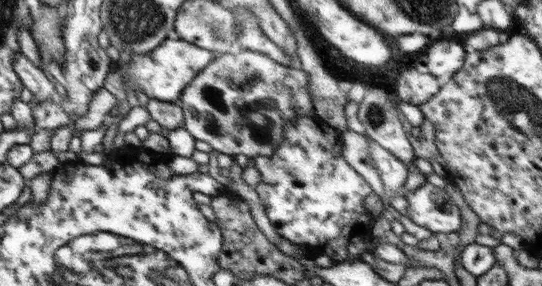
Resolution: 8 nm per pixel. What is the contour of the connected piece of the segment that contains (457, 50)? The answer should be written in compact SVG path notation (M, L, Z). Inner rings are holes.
M438 41L426 51L426 67L434 77L452 77L465 62L465 49L454 41Z

